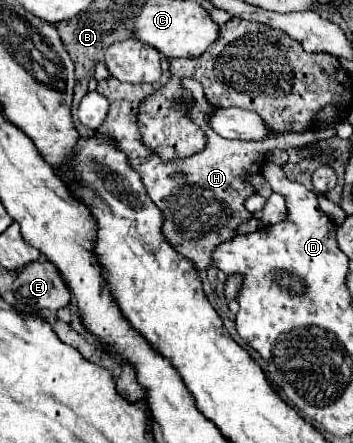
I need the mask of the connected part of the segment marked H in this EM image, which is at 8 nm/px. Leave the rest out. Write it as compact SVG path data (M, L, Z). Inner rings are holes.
M109 76L101 82L97 82L97 92L103 94L109 102L109 114L105 122L97 128L97 134L107 136L115 142L115 148L127 154L129 166L141 176L141 182L153 200L153 204L163 214L163 236L167 242L187 260L195 264L197 270L207 270L213 266L213 250L235 238L237 228L245 224L251 218L251 212L245 208L245 200L255 194L253 184L247 180L251 174L259 174L267 154L275 148L291 148L291 146L303 146L307 142L319 142L335 136L335 128L331 126L319 126L305 134L279 134L275 138L267 138L263 142L245 142L245 140L227 140L221 138L207 126L207 114L214 110L197 80L185 78L183 88L187 88L193 94L195 100L187 113L189 118L199 126L205 134L207 144L205 150L187 159L177 162L161 162L157 156L151 156L151 152L143 152L143 144L139 144L139 132L135 128L135 108L139 108L139 100L147 96L147 92L153 92L153 84L123 84L117 78ZM175 174L181 174L183 178L175 178ZM247 216L247 218L241 218Z

